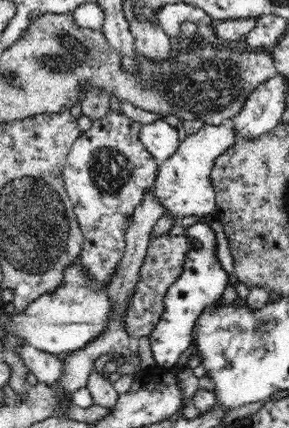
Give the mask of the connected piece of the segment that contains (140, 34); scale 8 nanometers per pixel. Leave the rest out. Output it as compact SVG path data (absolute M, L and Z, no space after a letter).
M130 19L131 34L134 38L136 52L143 55L147 61L168 61L171 54L171 41L160 26L150 22L138 22Z

